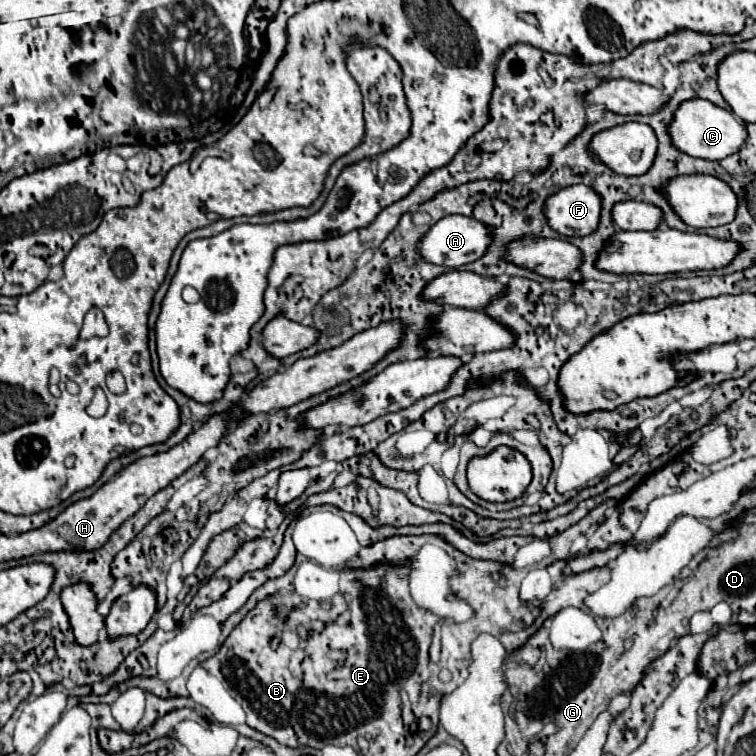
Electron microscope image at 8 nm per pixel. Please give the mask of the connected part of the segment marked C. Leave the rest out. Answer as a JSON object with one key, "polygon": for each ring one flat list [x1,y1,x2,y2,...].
{"polygon":[[695,98,695,100,687,100,679,106,673,124,669,126,669,136,673,138,673,144,695,158,705,158,705,160,723,160,735,152,739,152,739,148,745,144,747,140,747,128,743,120,737,120,733,116,733,112,723,110,707,100]]}

